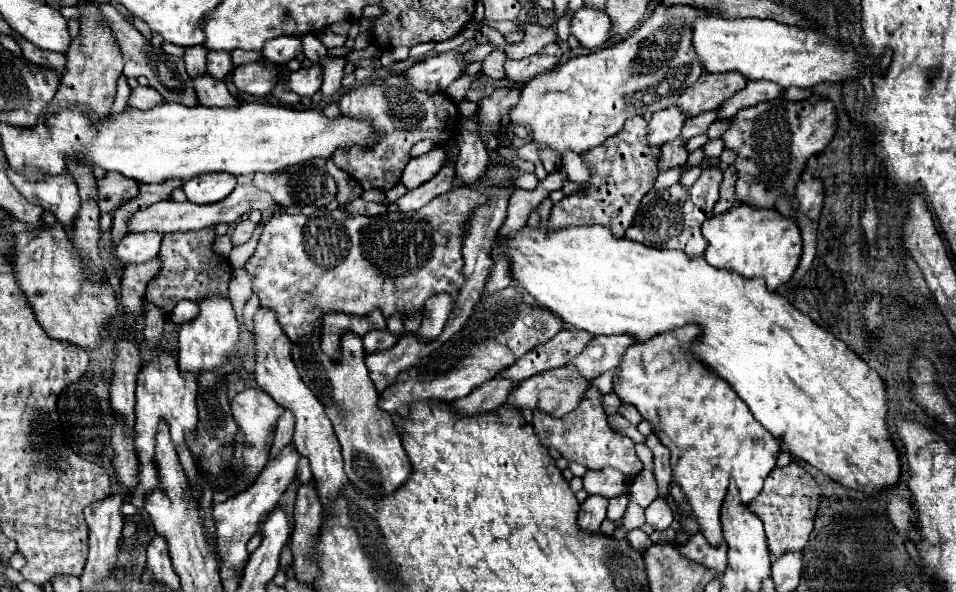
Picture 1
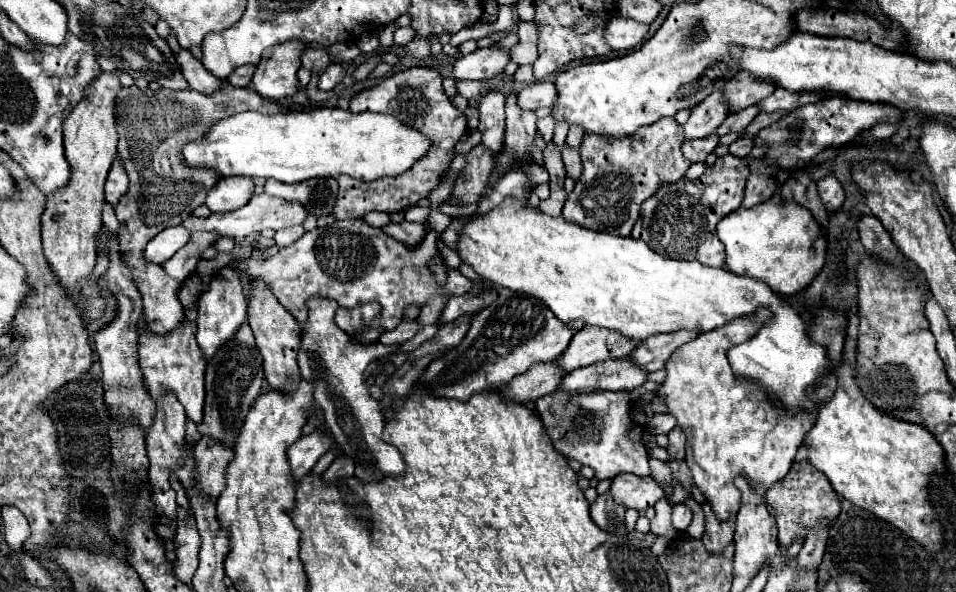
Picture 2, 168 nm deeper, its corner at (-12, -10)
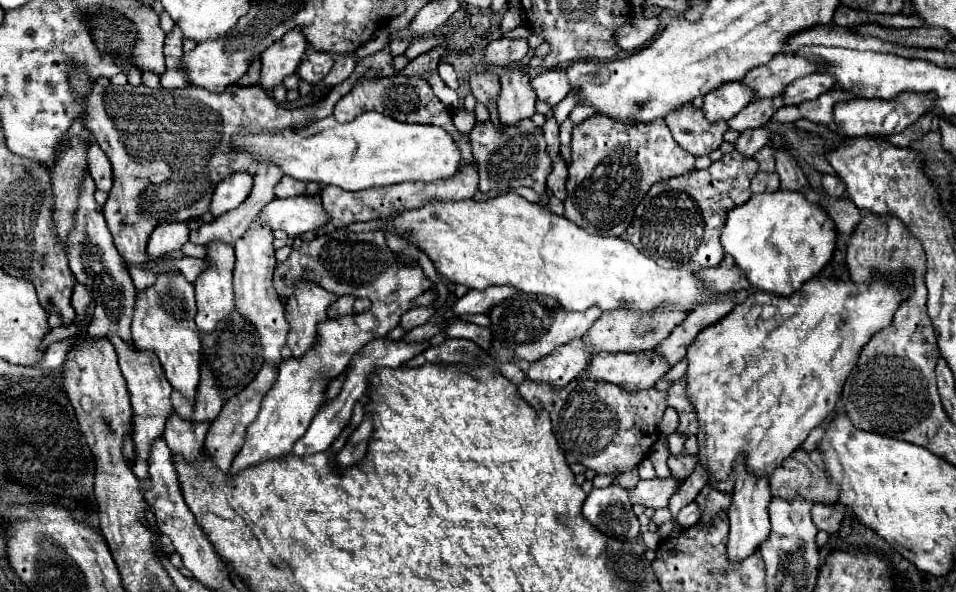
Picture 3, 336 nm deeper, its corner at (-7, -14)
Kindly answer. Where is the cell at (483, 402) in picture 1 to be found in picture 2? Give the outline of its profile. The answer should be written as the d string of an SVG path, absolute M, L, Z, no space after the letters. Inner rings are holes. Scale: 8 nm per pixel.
M537 364L533 366L533 370L527 370L525 374L519 374L509 384L505 384L503 396L511 398L513 402L525 404L557 390L561 378L563 374L553 364Z

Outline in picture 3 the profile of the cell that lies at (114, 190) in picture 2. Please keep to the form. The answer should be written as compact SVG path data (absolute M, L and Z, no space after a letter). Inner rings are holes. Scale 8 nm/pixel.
M92 142L90 148L88 148L88 166L92 170L90 176L94 178L96 188L110 192L110 188L112 188L112 168L110 168L106 154L100 150L100 146L96 146L96 142Z

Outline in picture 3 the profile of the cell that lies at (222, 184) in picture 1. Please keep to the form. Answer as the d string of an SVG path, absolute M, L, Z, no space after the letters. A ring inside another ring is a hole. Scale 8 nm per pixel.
M238 172L238 174L224 178L214 190L210 212L218 212L214 216L220 216L228 210L234 210L236 206L240 206L240 202L244 202L244 198L248 198L250 190L252 190L250 172Z

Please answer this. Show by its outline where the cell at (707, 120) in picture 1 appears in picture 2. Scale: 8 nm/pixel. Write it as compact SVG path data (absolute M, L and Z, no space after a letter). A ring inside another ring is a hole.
M749 106L749 108L745 108L745 110L733 112L733 114L729 114L729 116L725 118L725 122L717 128L717 134L723 136L723 134L729 134L729 132L739 132L739 130L743 130L757 114L759 114L757 106Z

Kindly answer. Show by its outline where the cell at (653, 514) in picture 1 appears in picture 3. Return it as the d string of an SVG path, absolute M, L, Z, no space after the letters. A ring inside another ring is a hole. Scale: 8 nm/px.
M696 502L684 506L684 508L680 510L680 514L678 514L678 526L692 526L692 524L696 524L698 520L700 520L700 508L698 508Z

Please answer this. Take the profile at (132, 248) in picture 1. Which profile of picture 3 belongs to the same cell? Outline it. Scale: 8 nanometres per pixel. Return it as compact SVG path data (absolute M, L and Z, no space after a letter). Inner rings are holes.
M160 222L150 234L148 240L148 254L152 260L158 260L162 254L172 250L180 250L190 236L190 228L186 222Z

